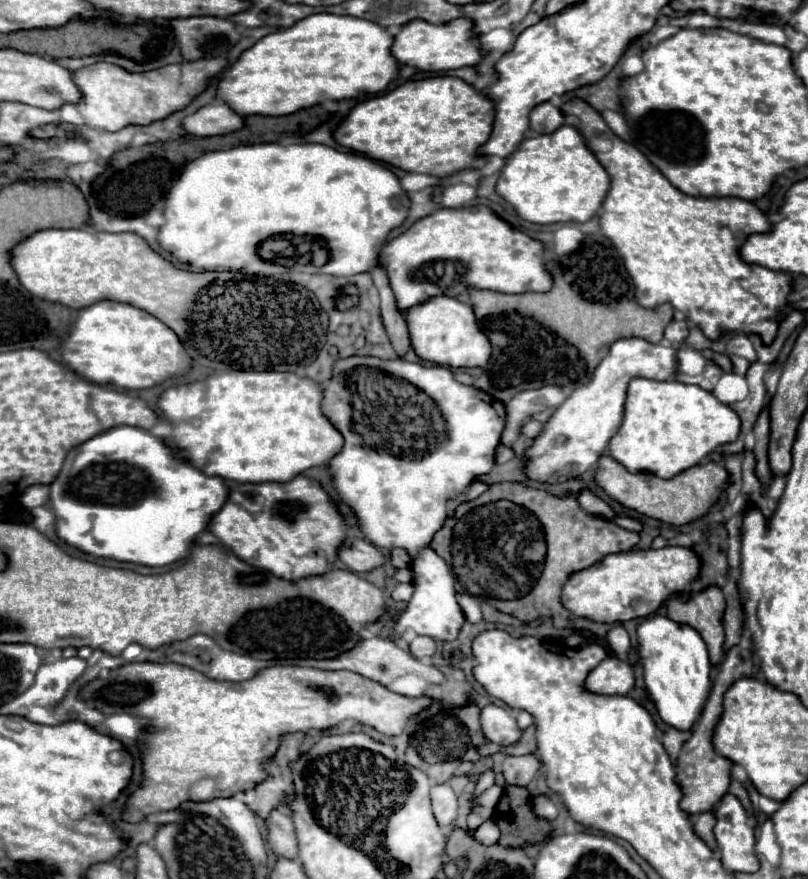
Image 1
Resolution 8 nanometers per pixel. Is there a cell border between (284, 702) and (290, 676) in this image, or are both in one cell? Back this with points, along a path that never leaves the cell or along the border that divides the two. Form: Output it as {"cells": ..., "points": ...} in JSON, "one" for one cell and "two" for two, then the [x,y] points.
{"cells":"one","points":[[286,692]]}

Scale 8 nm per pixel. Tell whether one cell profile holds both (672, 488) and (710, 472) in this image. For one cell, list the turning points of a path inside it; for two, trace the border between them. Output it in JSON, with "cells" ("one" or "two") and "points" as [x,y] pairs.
{"cells":"one","points":[[676,486]]}

